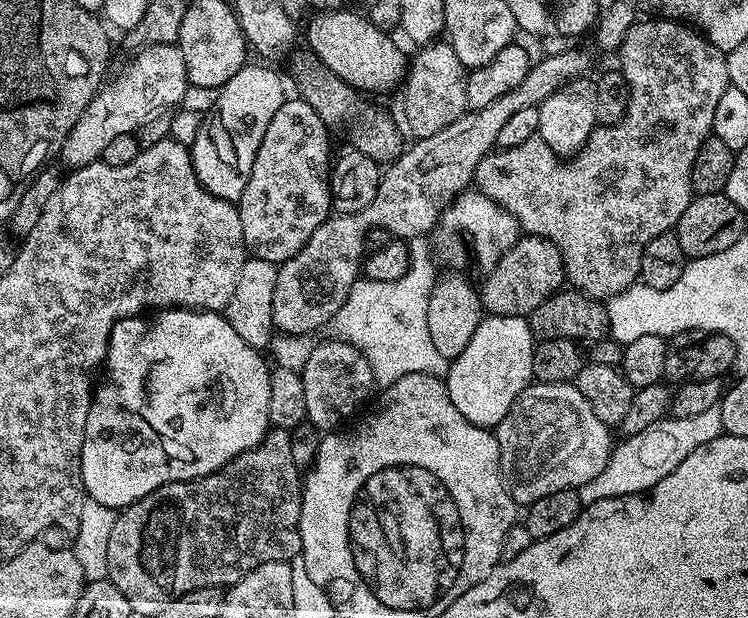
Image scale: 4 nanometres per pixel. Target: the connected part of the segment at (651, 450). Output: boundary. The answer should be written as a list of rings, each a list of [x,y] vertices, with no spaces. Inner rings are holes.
[[[715,407],[690,418],[665,418],[654,422],[654,426],[646,426],[642,434],[624,436],[621,444],[619,441],[613,447],[602,472],[579,488],[581,505],[587,506],[602,498],[629,496],[650,490],[650,486],[662,482],[662,478],[666,478],[674,466],[680,465],[690,450],[698,450],[698,446],[718,438],[723,432],[720,409]]]

